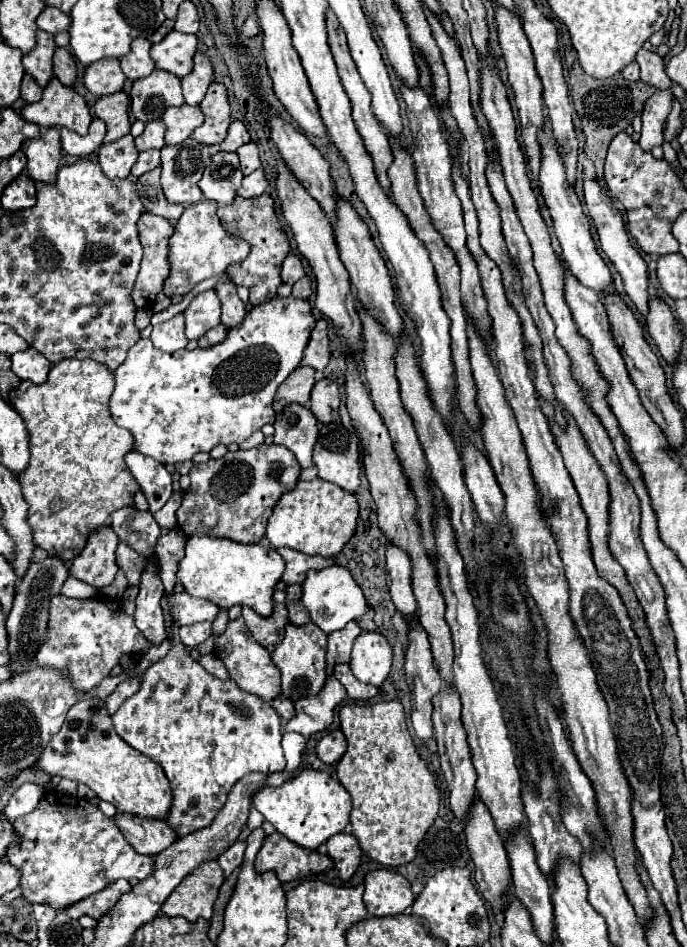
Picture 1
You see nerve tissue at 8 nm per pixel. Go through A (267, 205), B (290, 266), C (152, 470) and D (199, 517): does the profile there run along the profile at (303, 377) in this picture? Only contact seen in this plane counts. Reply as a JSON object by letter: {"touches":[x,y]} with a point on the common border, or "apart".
{"A":"apart","B":"apart","C":"apart","D":"apart"}

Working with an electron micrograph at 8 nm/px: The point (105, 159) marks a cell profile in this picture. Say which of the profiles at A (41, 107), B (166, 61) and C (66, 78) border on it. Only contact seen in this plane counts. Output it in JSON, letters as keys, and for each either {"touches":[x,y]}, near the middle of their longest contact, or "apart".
{"A":"apart","B":"apart","C":"apart"}

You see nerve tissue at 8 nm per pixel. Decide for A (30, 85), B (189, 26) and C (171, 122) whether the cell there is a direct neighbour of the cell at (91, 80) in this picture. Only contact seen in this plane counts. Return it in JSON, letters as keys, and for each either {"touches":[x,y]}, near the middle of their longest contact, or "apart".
{"A":"apart","B":"apart","C":"apart"}

